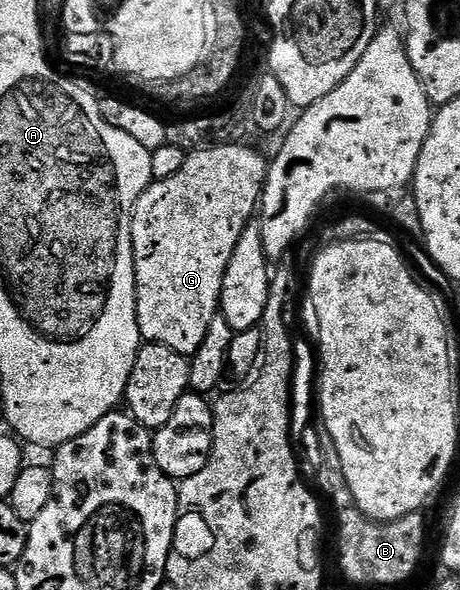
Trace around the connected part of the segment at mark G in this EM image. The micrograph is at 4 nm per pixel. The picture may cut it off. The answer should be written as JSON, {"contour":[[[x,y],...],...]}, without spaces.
{"contour":[[[231,143],[229,145],[214,145],[210,149],[196,149],[187,156],[184,167],[176,171],[168,179],[151,181],[150,186],[140,195],[132,215],[132,251],[134,252],[134,274],[136,275],[136,311],[142,332],[143,342],[172,347],[172,351],[193,355],[204,343],[204,335],[208,335],[208,327],[212,327],[214,318],[219,316],[222,304],[222,288],[224,287],[224,271],[228,271],[228,263],[232,263],[232,255],[240,237],[244,235],[247,225],[255,220],[262,200],[262,188],[266,185],[267,158],[262,158],[254,149],[246,145]]]}

